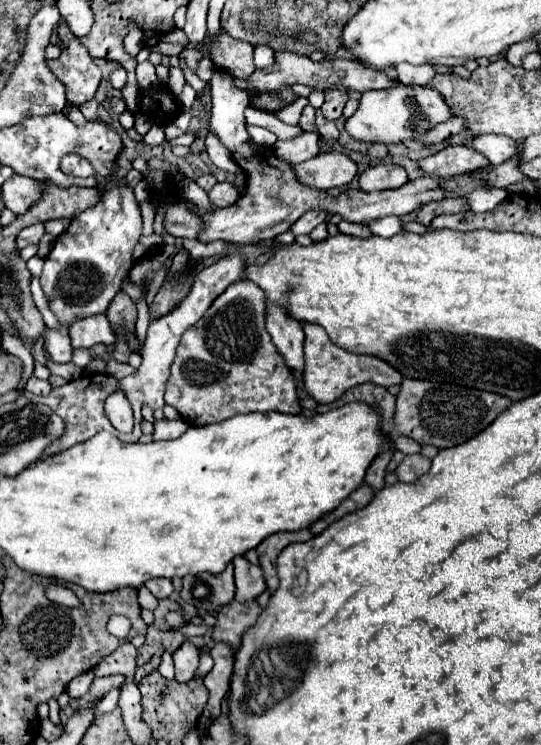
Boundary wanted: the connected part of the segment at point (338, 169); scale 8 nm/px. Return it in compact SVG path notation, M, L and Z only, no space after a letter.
M340 152L318 154L306 162L292 166L296 178L316 190L330 190L336 186L346 186L358 174L356 164Z

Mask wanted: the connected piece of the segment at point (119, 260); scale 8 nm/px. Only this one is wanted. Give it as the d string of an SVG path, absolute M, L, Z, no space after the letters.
M112 188L104 192L96 206L78 214L70 228L56 238L54 248L46 256L40 284L48 296L50 310L58 316L62 326L98 312L106 312L110 300L128 278L128 272L134 264L132 252L140 236L142 214L134 200L132 188Z

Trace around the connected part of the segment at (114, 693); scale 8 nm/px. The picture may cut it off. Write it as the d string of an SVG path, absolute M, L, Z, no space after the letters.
M114 688L106 694L95 708L95 715L109 713L118 707L119 693L120 689Z

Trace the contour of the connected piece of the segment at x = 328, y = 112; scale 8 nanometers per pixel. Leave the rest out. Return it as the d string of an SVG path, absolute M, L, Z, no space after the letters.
M326 90L326 102L322 104L322 114L330 120L338 120L342 116L342 108L346 104L348 96L346 92L340 92L340 90Z

